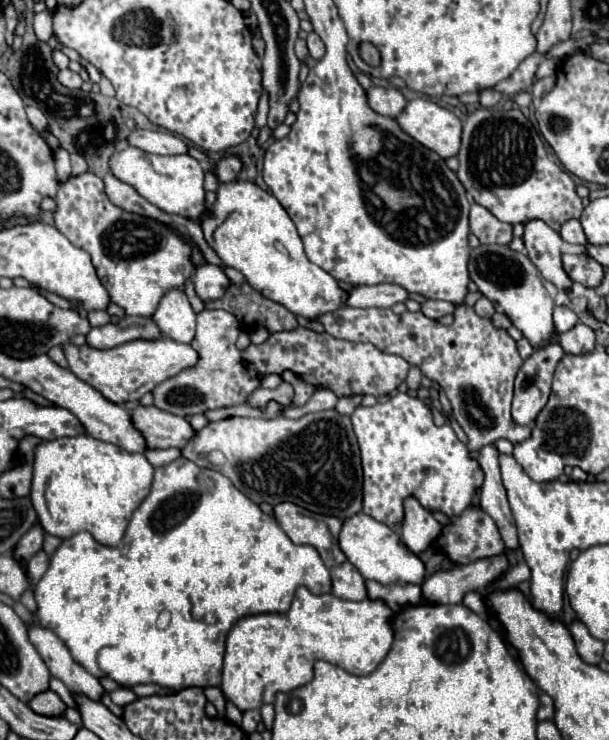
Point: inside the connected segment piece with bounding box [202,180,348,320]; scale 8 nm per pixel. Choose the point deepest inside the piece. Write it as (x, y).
(250, 231)

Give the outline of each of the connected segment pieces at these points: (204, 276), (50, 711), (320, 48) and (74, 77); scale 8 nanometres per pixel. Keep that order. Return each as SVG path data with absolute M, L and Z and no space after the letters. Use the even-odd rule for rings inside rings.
M214 264L198 266L192 280L194 280L198 296L204 302L206 300L218 300L220 296L224 296L224 290L230 286L230 280L228 280L224 268L214 266Z
M44 690L40 694L36 694L30 702L28 702L28 708L40 716L46 716L46 718L60 718L64 716L66 712L66 704L62 702L62 698L52 692L52 690Z
M310 32L308 38L306 38L306 42L308 42L308 52L310 52L310 56L312 56L314 60L320 60L320 58L324 56L324 44L322 44L320 36L318 36L316 32Z
M64 68L58 72L58 82L64 84L66 88L80 88L82 86L82 78L76 72L72 72L70 68Z

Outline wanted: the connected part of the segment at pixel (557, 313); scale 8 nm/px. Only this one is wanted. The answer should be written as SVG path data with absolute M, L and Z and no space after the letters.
M556 306L554 308L554 326L556 326L558 334L570 330L576 322L578 322L578 316L574 314L572 308L568 308L568 306Z

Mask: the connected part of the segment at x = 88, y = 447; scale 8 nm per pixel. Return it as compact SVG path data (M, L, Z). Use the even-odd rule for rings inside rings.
M88 434L58 438L50 442L40 442L34 452L34 478L32 478L32 504L38 512L40 526L58 538L70 538L72 534L86 530L106 546L118 546L126 532L126 526L132 518L132 512L140 506L140 502L148 496L152 486L154 466L142 454L130 454L116 444L108 444L96 440Z

